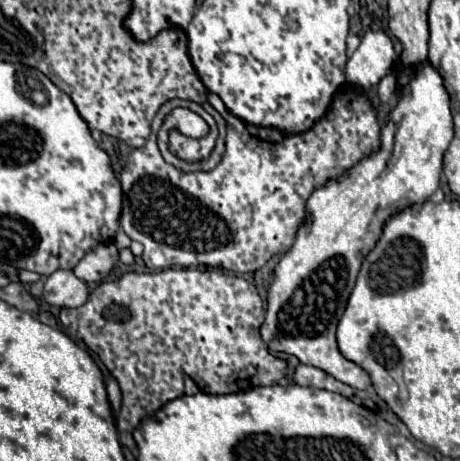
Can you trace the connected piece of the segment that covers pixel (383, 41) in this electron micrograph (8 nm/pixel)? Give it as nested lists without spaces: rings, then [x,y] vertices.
[[[382,30],[366,32],[362,44],[346,64],[346,80],[360,90],[368,90],[392,72],[394,62],[396,54],[388,34]]]

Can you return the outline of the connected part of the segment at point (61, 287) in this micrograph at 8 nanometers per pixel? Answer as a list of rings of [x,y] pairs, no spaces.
[[[56,270],[44,282],[44,298],[58,308],[78,308],[88,298],[88,286],[72,270]]]

